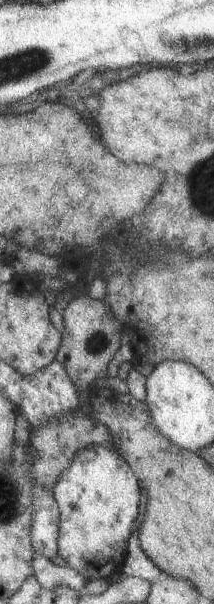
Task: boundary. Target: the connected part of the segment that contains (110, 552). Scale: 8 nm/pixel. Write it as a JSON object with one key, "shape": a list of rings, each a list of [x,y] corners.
{"shape":[[[86,446],[84,450],[74,452],[70,466],[58,474],[58,480],[51,493],[59,512],[57,554],[68,567],[80,572],[87,581],[92,578],[103,578],[107,581],[127,562],[125,553],[127,540],[132,534],[132,524],[138,514],[142,513],[142,510],[138,512],[138,504],[140,508],[143,506],[142,490],[134,472],[116,452],[104,446]]]}

